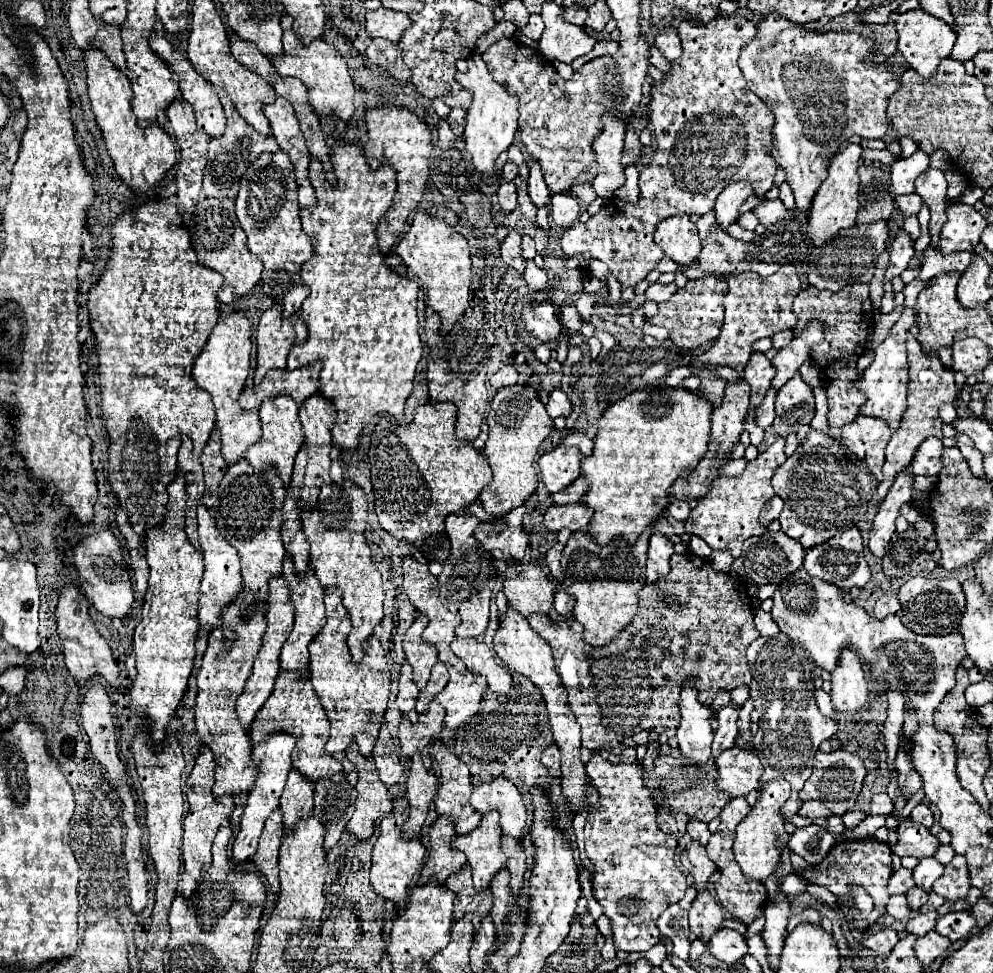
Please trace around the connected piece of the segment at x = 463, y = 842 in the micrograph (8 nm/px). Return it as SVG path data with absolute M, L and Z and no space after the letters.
M487 812L475 830L471 830L469 834L455 836L451 846L467 854L467 864L473 870L475 888L489 888L493 874L505 868L505 854L501 850L499 812Z

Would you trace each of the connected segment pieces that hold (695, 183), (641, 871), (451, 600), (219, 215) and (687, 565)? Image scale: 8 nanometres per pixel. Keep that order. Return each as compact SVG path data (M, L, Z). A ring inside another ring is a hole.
M717 16L707 24L695 20L683 20L679 24L679 38L683 44L683 54L671 62L671 70L663 76L663 80L651 84L651 104L649 104L649 120L657 138L657 152L653 164L645 166L639 174L641 198L635 204L623 202L619 198L611 198L605 208L591 216L585 224L575 222L561 236L561 248L567 256L577 256L583 252L591 252L593 258L605 262L615 278L623 286L637 286L649 270L657 266L657 262L665 256L661 248L653 242L655 226L673 216L673 214L705 214L713 208L717 194L735 180L749 180L757 196L765 196L765 192L773 186L773 176L777 170L777 162L771 156L773 148L773 112L757 98L747 86L745 78L737 66L739 50L747 42L753 40L757 32L755 24L743 16Z
M595 752L585 764L585 770L589 784L599 794L599 806L591 810L584 828L585 852L593 862L593 896L601 904L603 914L611 920L615 948L623 952L645 952L661 940L659 928L655 924L659 914L669 904L679 902L687 890L685 874L675 866L677 840L659 830L655 822L657 806L645 782L645 772L637 764L611 764Z
M451 514L445 522L447 536L451 542L451 554L447 562L443 564L443 570L437 576L437 580L439 580L439 598L443 606L461 616L461 624L457 626L455 636L477 638L485 632L489 622L489 600L497 580L497 576L491 576L491 574L497 574L497 570L495 570L491 554L473 536L473 530L480 523L480 520L469 514Z
M203 198L197 202L193 210L193 218L189 224L189 236L191 244L199 256L199 262L209 266L211 270L217 270L223 274L225 284L217 292L219 302L233 302L235 296L245 296L251 292L251 288L259 282L263 262L247 248L247 236L243 228L239 226L239 220L235 216L235 202L229 198L217 200L217 198Z
M689 550L683 554L673 554L671 572L661 578L661 582L641 588L639 610L631 624L601 648L593 648L584 641L584 628L571 613L567 614L567 620L561 622L551 620L547 614L531 614L529 624L553 648L557 672L569 692L569 708L581 726L581 744L587 750L621 746L627 736L641 730L653 730L657 726L677 728L681 682L685 682L689 674L697 678L699 701L708 706L719 690L733 690L741 684L749 684L751 672L745 650L755 638L759 638L759 630L753 624L753 608L749 604L745 582L737 576L733 578L731 574L713 570L705 558L699 558Z

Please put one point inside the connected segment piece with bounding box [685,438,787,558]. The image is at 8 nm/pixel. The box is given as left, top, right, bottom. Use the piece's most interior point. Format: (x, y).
(730, 515)

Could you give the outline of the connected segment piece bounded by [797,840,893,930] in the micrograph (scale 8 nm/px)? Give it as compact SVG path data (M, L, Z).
M861 840L861 842L839 842L833 846L833 850L827 854L827 858L821 862L821 864L815 864L811 866L809 870L803 870L803 872L797 872L799 876L803 876L805 880L813 882L813 884L819 884L819 886L825 886L829 888L837 898L845 900L845 902L851 902L851 896L849 896L849 886L855 884L855 886L861 886L865 888L871 898L873 898L873 912L863 918L855 906L849 906L851 910L851 916L855 918L855 924L857 928L865 930L869 926L873 926L879 916L885 914L885 906L889 902L889 892L887 892L887 882L893 874L891 870L891 848L883 842L877 842L877 840Z

